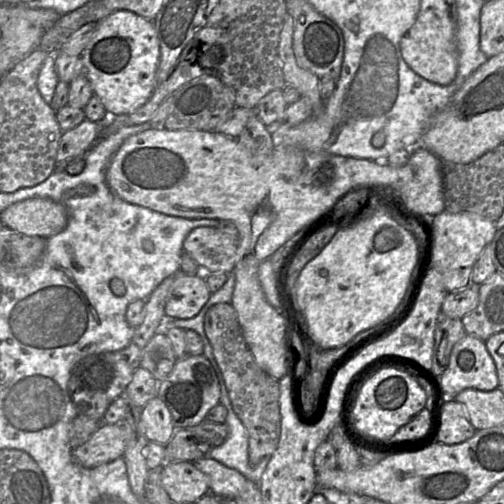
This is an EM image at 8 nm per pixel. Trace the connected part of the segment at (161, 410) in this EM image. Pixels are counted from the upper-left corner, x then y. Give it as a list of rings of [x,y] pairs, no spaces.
[[[159,396],[142,408],[141,420],[149,442],[167,445],[176,431],[171,413]]]

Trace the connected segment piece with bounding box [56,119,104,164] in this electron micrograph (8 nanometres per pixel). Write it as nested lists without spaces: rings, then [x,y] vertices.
[[[85,119],[76,128],[63,132],[59,142],[56,163],[78,157],[88,151],[104,135],[103,122]]]

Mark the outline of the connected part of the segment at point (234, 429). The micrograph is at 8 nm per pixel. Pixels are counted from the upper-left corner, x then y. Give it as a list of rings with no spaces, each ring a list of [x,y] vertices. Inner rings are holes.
[[[222,372],[215,373],[220,385],[220,404],[227,409],[227,418],[224,423],[228,427],[228,436],[222,445],[212,448],[209,457],[237,470],[246,479],[258,484],[260,488],[260,481],[270,457],[263,458],[256,466],[249,463],[248,432],[233,410]]]

